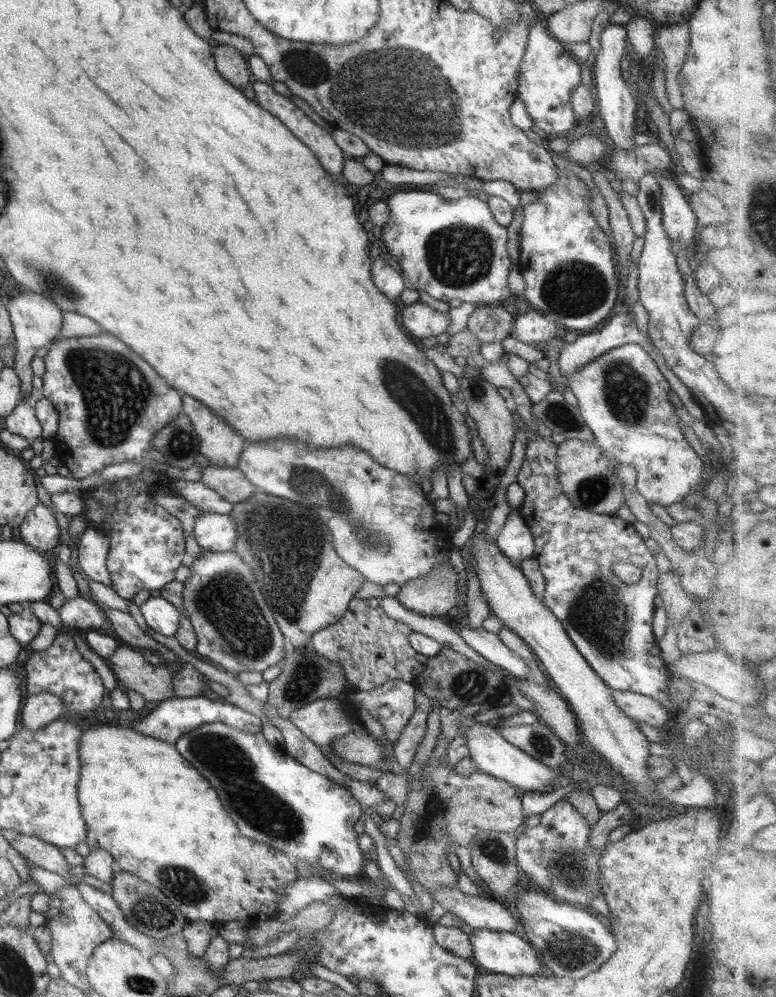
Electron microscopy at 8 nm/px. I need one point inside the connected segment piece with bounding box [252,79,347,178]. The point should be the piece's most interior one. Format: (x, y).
(331, 156)

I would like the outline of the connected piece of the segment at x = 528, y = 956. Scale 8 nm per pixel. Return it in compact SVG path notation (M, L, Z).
M484 928L474 929L473 934L470 935L470 941L474 947L472 961L481 971L486 970L512 977L547 974L546 967L540 960L540 953L536 952L536 947L512 932L498 932Z

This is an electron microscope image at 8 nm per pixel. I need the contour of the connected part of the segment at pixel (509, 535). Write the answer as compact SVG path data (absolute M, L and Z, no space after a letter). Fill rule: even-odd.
M518 509L510 512L504 526L494 538L495 544L504 553L504 556L510 559L522 561L534 555L534 535Z

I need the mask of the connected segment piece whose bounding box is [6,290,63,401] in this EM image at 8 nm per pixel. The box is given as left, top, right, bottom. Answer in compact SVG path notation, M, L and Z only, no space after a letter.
M21 290L6 305L10 315L11 325L13 327L13 336L15 340L15 361L13 369L19 375L21 380L21 398L26 396L30 401L30 392L32 387L32 367L30 362L36 356L38 348L47 346L55 341L62 333L62 314L63 311L56 305L52 299L43 294L34 293L28 290Z

